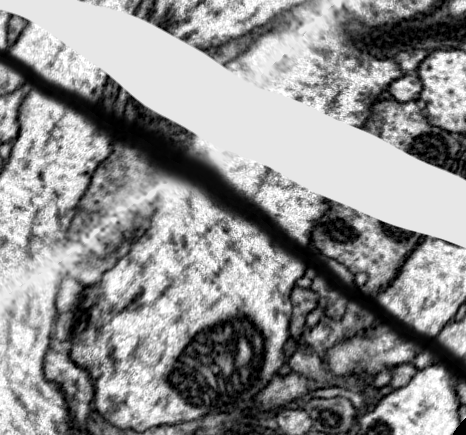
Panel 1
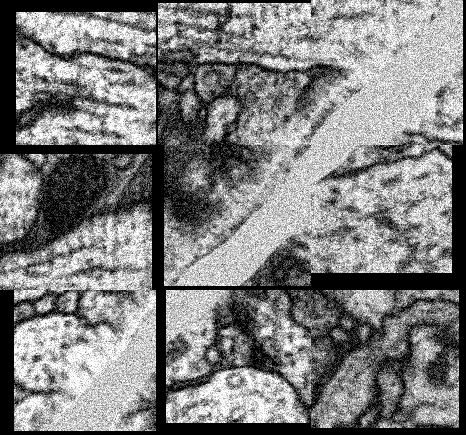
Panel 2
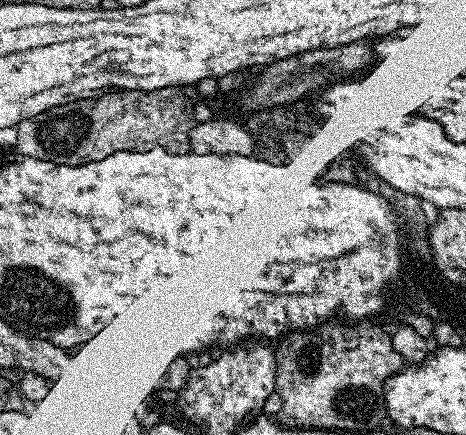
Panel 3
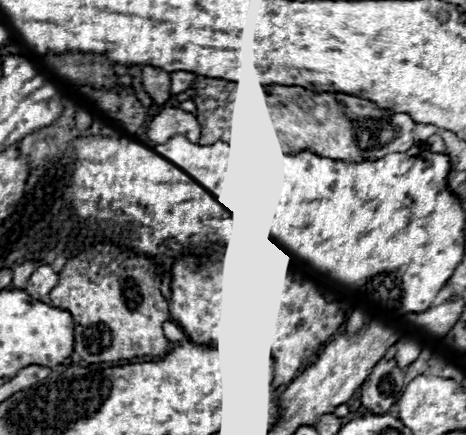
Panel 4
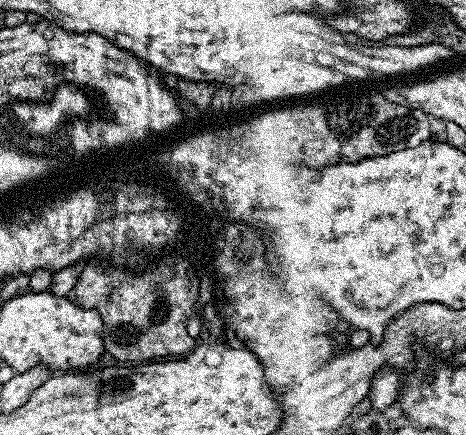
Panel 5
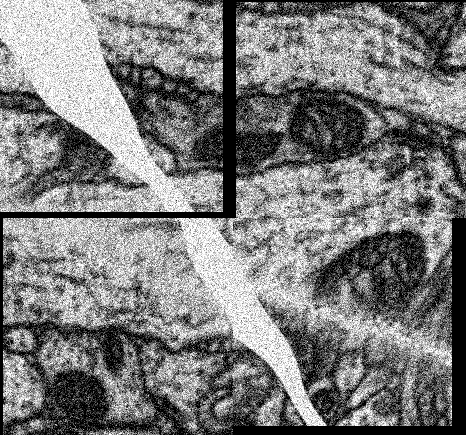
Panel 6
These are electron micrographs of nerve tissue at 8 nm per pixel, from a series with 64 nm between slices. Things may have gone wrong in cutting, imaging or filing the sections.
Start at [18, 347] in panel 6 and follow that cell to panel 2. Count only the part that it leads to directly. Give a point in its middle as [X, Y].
[67, 303]

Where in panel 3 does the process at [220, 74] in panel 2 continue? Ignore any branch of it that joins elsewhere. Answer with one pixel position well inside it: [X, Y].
[207, 87]

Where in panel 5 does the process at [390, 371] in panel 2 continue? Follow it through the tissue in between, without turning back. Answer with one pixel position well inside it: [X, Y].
[384, 388]

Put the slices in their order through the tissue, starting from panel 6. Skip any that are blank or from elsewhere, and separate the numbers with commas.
6, 1, 3, 4, 5, 2

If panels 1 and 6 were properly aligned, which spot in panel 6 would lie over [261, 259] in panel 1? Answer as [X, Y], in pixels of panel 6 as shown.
[269, 270]

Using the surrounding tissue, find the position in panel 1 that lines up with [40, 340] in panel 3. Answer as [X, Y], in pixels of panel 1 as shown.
[254, 388]

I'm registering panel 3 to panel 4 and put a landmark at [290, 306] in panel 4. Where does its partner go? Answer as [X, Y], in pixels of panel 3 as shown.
[212, 383]

